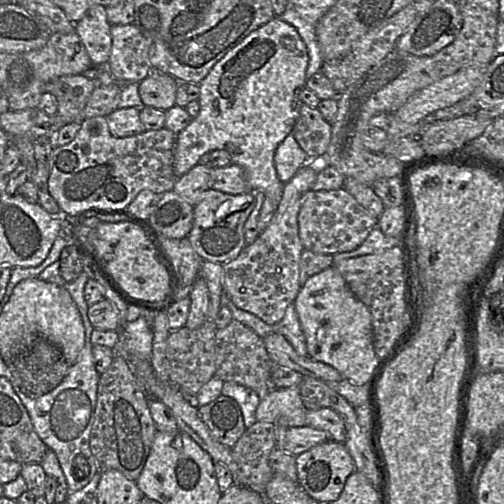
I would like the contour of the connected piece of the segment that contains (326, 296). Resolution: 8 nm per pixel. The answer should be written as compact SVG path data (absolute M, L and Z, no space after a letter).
M330 266L311 276L301 287L294 306L305 335L308 356L330 365L351 383L357 386L366 385L379 360L374 350L371 314L367 306L350 290L336 267Z

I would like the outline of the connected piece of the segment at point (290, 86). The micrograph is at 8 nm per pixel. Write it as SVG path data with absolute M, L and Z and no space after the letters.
M277 17L251 32L229 50L199 83L199 114L176 137L173 163L176 177L183 176L196 166L202 155L224 150L230 155L232 164L244 170L245 179L253 192L261 192L274 204L279 204L284 183L277 176L274 154L298 120L303 104L299 96L306 86L308 63L307 48L297 29Z

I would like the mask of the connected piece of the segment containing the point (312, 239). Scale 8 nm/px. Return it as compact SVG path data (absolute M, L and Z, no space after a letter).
M344 188L330 191L309 190L301 197L299 237L304 249L314 253L334 255L352 251L365 241L373 228L377 227L377 222L378 218L372 216Z

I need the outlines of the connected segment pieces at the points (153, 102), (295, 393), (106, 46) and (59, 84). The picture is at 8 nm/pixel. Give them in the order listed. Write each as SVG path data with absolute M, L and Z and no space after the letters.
M151 71L139 83L139 95L145 106L167 111L176 105L179 82L171 75Z
M292 385L270 390L266 397L260 400L255 416L259 422L270 422L274 425L308 426L300 386Z
M92 6L84 17L75 24L85 50L94 66L108 62L112 48L111 25L105 7Z
M82 75L60 76L45 85L45 92L56 98L57 114L67 125L83 121L83 110L98 85L97 80Z

